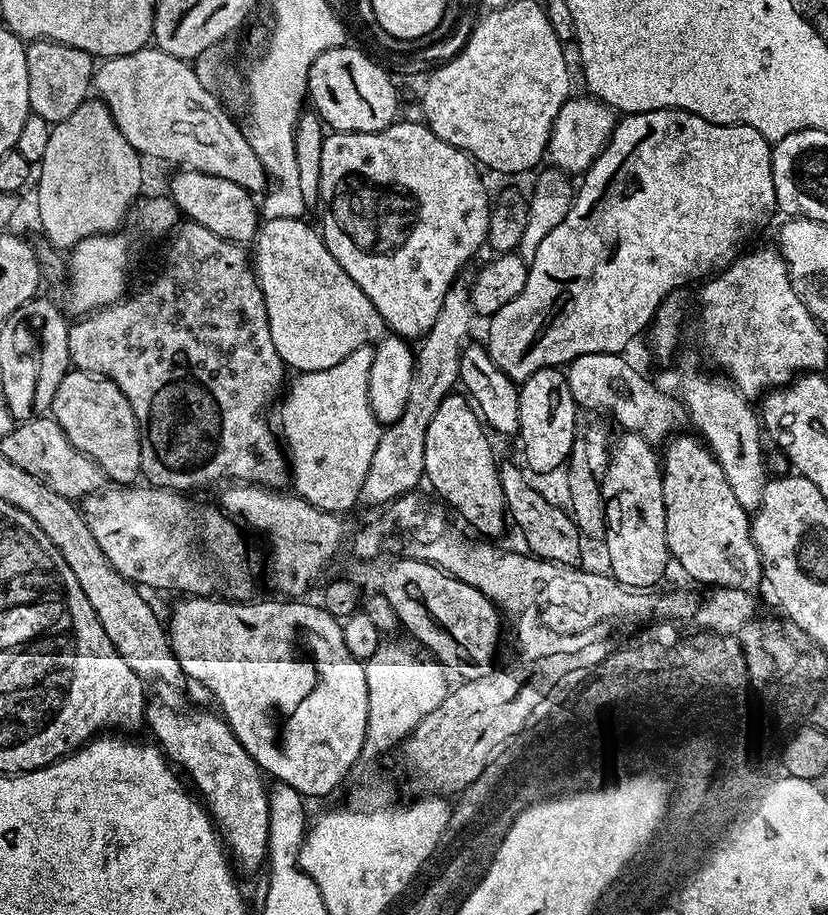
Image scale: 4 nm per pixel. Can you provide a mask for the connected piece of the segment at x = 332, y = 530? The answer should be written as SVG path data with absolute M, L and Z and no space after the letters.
M233 483L224 490L218 501L219 507L229 516L239 518L245 525L248 523L254 531L261 532L268 539L268 544L272 547L272 584L280 591L277 593L288 598L303 597L304 591L331 566L332 559L339 554L340 543L344 540L344 524L340 521L343 519L335 512L324 512L306 502L301 496L289 494L284 490L262 488L258 484L238 483Z

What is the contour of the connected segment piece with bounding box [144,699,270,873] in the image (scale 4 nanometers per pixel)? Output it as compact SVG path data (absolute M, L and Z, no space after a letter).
M149 699L144 706L144 719L146 728L156 735L155 743L165 757L177 769L185 768L187 779L196 783L195 791L202 797L226 845L231 863L241 873L256 872L259 868L261 871L268 859L270 830L268 788L264 784L266 776L232 733L228 721L223 715L213 712L203 712L200 708L193 712L179 712L164 700Z

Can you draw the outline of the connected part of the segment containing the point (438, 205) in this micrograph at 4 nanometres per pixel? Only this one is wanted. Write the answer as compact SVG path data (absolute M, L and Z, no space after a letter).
M405 119L389 124L380 132L329 131L324 137L320 165L322 166L322 174L320 175L320 207L318 209L320 224L318 223L318 231L324 237L325 246L330 250L330 254L334 254L338 266L342 266L342 270L346 270L346 274L350 274L350 278L354 278L354 282L360 287L362 294L366 294L366 298L370 298L370 302L374 302L374 310L378 310L378 314L382 314L385 325L395 335L405 338L425 337L434 326L434 320L442 308L447 291L461 275L460 267L480 247L482 249L485 247L488 238L490 192L488 196L483 182L480 181L481 169L467 152L442 142L442 138L438 138L438 134L431 132L427 124Z

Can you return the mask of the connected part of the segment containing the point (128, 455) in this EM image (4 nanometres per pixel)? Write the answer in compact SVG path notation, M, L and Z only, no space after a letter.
M69 370L54 394L50 415L62 426L72 447L89 456L113 485L132 486L141 479L140 423L134 418L130 402L126 402L126 394L118 390L115 382Z

